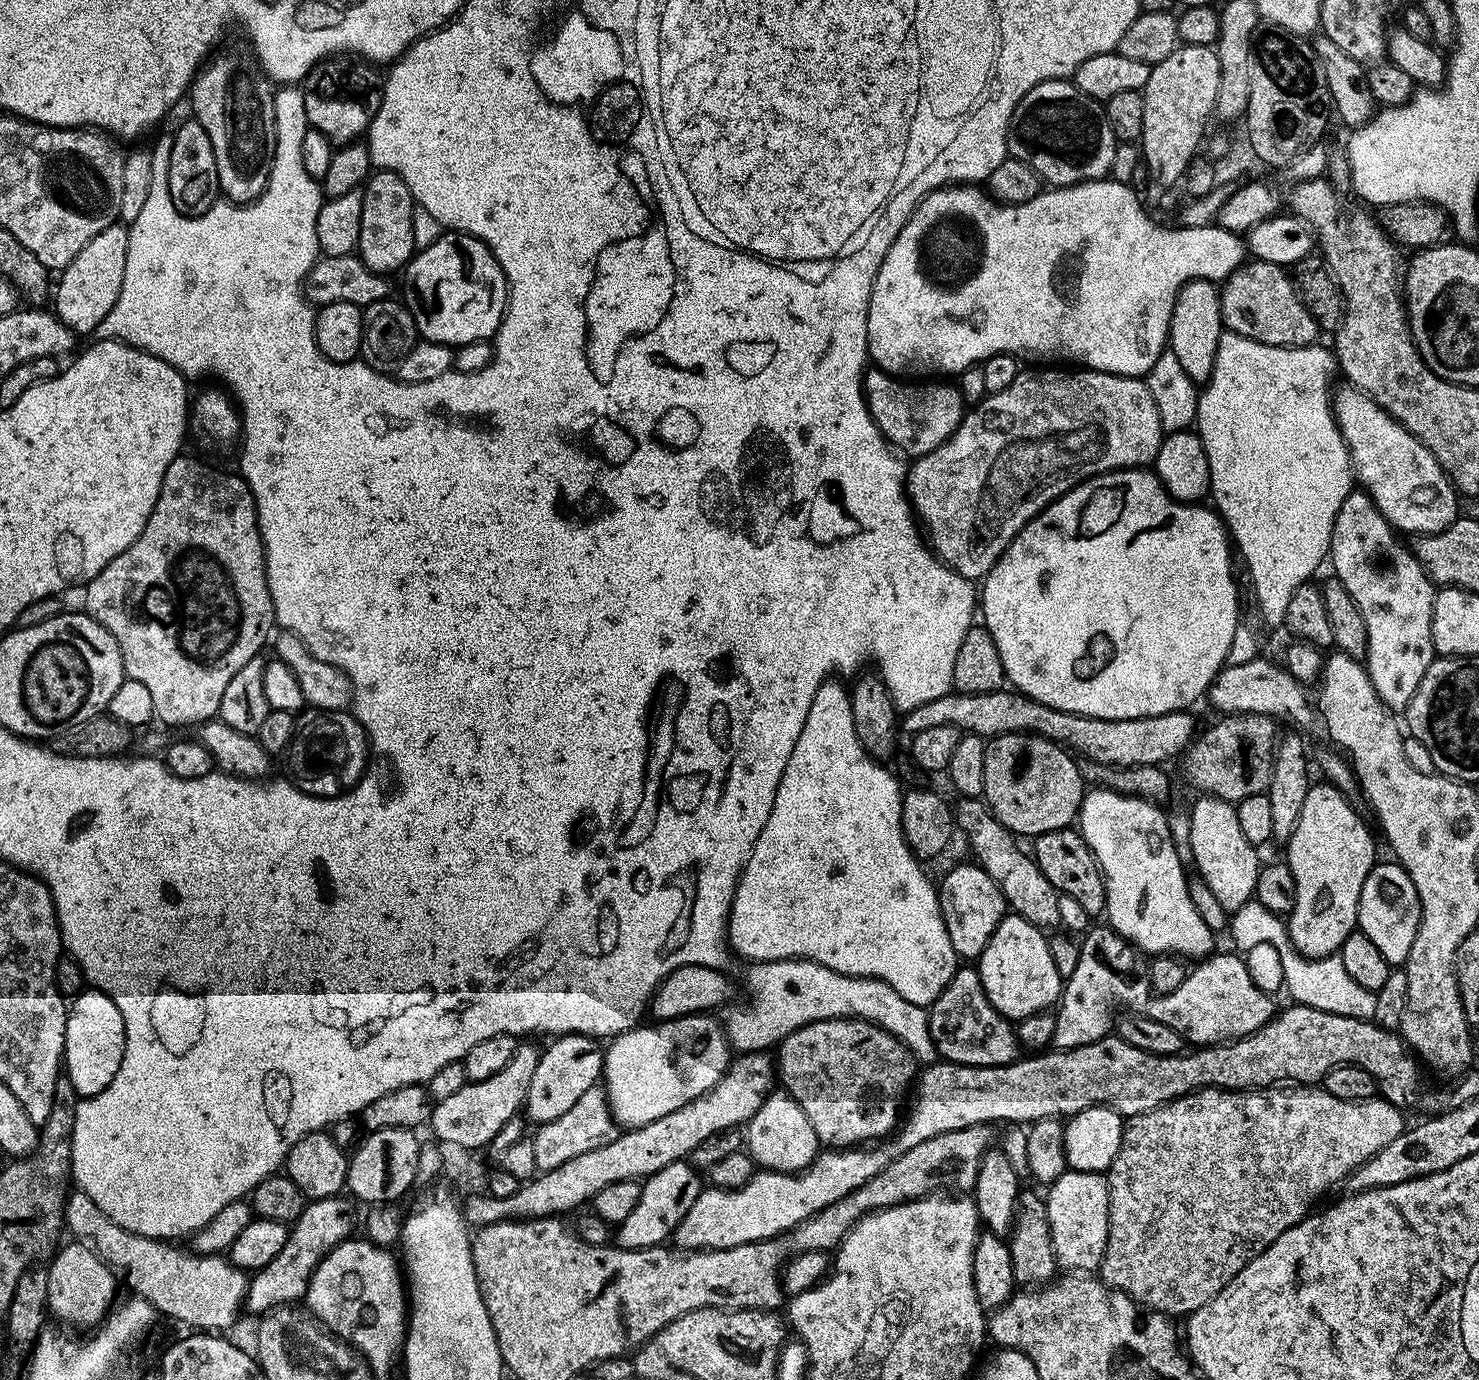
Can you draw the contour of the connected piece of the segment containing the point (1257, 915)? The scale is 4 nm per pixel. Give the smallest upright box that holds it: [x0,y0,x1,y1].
[1230,898,1376,1020]

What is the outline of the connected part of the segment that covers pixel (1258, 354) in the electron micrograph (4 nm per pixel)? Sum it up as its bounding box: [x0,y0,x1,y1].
[1194,331,1354,626]

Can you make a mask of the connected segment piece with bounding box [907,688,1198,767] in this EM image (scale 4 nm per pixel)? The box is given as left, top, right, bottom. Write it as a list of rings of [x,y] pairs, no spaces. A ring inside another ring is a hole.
[[[1003,688],[986,694],[966,695],[964,693],[949,692],[939,696],[933,702],[924,703],[922,706],[911,709],[907,713],[909,733],[915,734],[928,730],[933,726],[953,725],[963,733],[969,735],[991,738],[1002,733],[1031,732],[1033,735],[1046,737],[1056,743],[1072,749],[1081,757],[1088,758],[1096,763],[1117,764],[1118,767],[1146,766],[1147,764],[1167,765],[1167,760],[1172,760],[1181,755],[1192,744],[1197,735],[1196,720],[1191,716],[1191,711],[1167,712],[1157,716],[1143,716],[1142,718],[1126,718],[1125,720],[1098,719],[1096,716],[1082,716],[1076,712],[1058,711],[1057,708],[1048,707],[1030,699],[1024,693]]]

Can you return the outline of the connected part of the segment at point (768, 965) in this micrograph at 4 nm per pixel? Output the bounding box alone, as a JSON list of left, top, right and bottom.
[723,960,938,1065]

